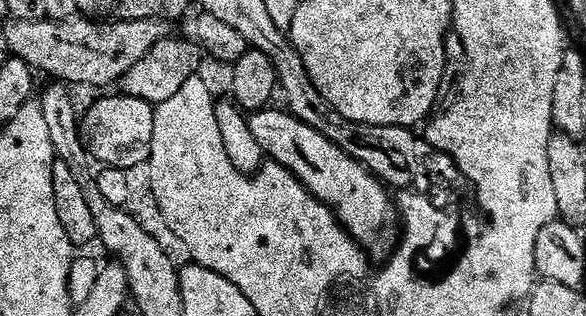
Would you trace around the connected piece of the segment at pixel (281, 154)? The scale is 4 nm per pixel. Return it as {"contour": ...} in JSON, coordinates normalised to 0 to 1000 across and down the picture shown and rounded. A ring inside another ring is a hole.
{"contour":[[[481,339],[468,342],[442,345],[423,370],[430,427],[437,427],[437,453],[444,453],[449,487],[466,519],[483,522],[491,544],[505,554],[505,566],[512,566],[539,633],[551,636],[604,766],[618,778],[633,829],[645,832],[671,813],[683,775],[683,665],[674,627],[659,614],[660,589],[544,415],[502,370],[500,358]]]}

